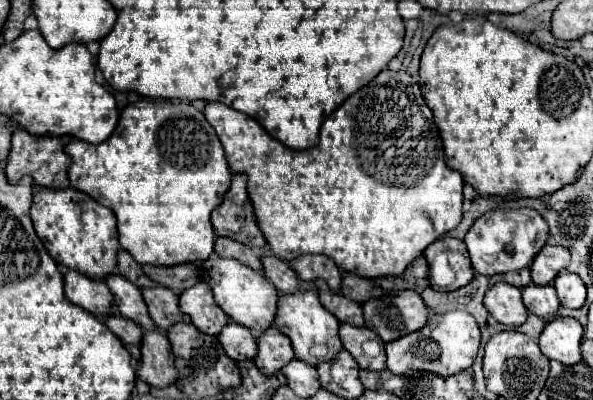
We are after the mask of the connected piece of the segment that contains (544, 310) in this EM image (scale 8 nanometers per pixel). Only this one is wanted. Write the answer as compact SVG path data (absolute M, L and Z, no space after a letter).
M530 284L528 288L522 288L522 298L524 298L524 306L528 308L530 314L536 314L546 322L556 318L558 308L560 308L560 300L558 300L556 290L552 286Z

